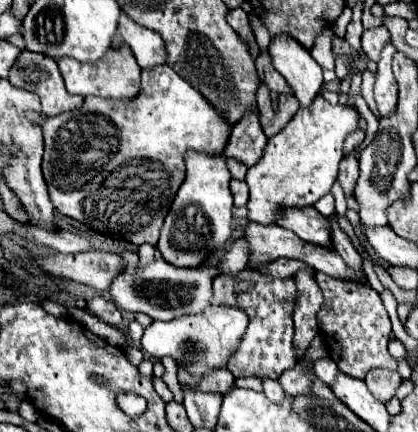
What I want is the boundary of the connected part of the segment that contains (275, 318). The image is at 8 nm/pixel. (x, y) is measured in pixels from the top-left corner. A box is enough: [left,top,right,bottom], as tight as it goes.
[212,268,296,378]

